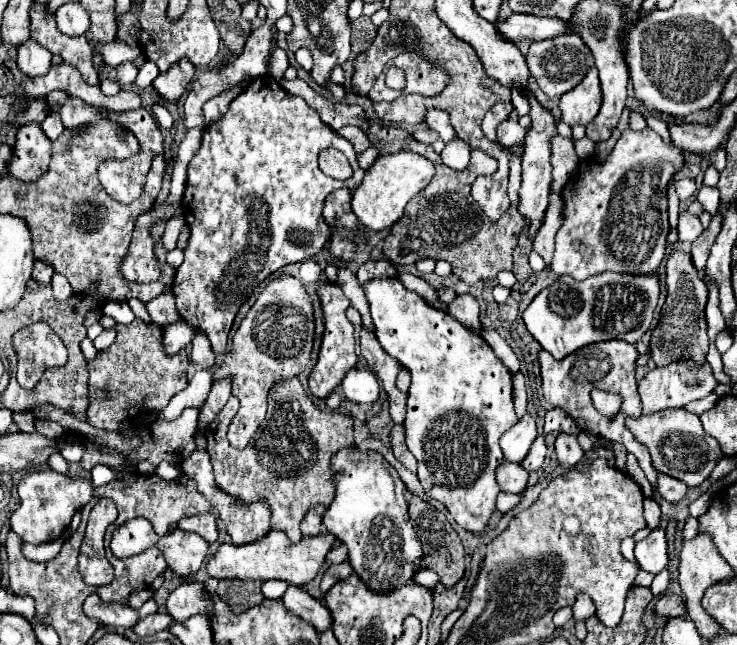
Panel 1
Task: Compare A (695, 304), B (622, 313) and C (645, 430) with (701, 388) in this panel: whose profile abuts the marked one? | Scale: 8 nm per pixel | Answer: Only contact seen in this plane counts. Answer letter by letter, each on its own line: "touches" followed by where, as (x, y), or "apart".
A: touches (681, 359)
B: apart
C: touches (663, 409)

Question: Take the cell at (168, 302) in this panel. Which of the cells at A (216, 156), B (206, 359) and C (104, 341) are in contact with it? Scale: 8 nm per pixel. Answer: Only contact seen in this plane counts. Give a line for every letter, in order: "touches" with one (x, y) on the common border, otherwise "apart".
A: touches (175, 303)
B: apart
C: apart

